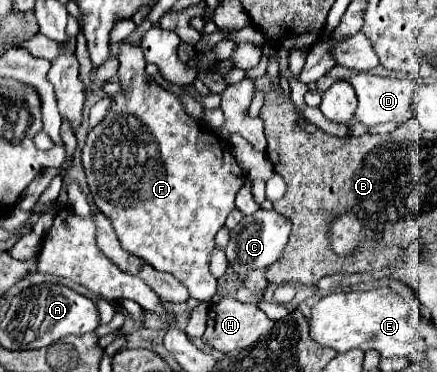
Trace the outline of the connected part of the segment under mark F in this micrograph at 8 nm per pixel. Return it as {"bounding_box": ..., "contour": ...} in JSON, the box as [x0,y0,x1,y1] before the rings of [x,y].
{"bounding_box":[82,44,246,302],"contour":[[[122,44],[118,60],[120,56],[122,64],[118,78],[126,92],[112,98],[106,118],[88,132],[82,150],[82,162],[94,204],[112,222],[126,252],[140,256],[160,272],[176,276],[188,288],[192,298],[210,302],[216,294],[216,278],[208,268],[214,236],[236,208],[234,198],[246,180],[244,172],[216,132],[204,130],[184,112],[182,102],[160,84],[146,82],[147,63],[138,46]]]}

